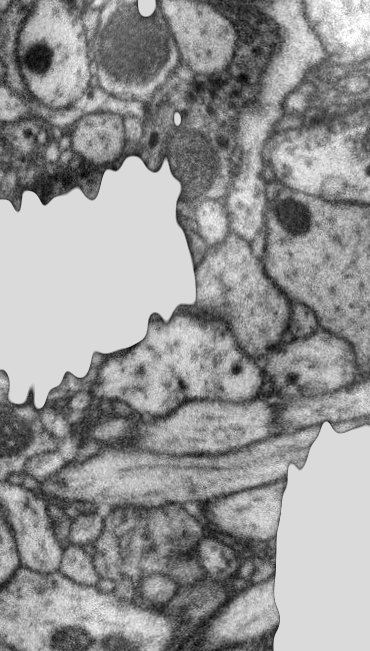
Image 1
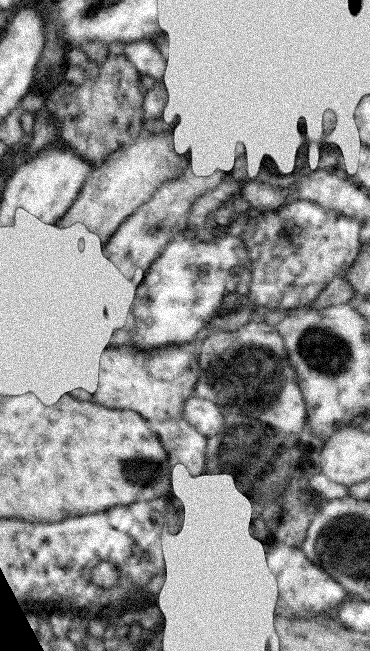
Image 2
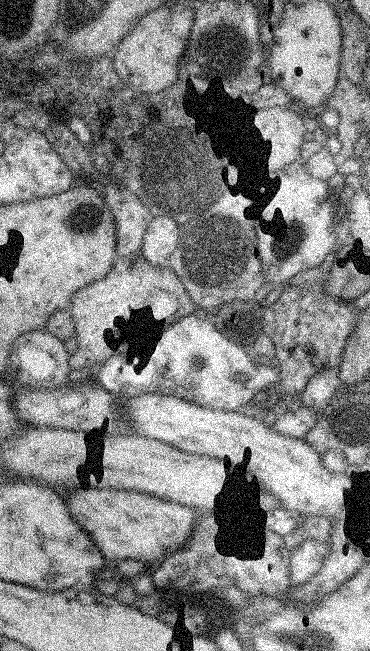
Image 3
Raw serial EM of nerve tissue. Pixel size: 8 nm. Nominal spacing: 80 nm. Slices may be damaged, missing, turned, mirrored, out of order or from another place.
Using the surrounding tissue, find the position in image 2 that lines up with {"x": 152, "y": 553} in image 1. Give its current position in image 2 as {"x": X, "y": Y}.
{"x": 97, "y": 104}

